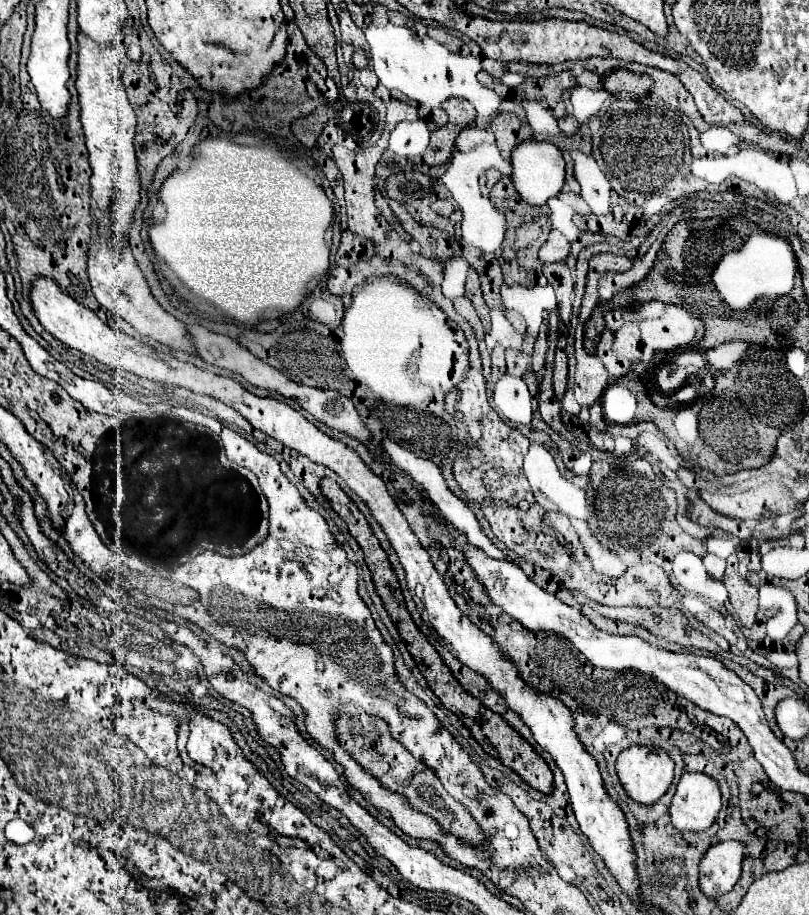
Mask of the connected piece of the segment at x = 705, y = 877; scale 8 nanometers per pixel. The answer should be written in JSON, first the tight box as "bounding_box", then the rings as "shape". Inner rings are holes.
{"bounding_box":[699,842,745,898],"shape":[[[717,842],[711,846],[699,862],[699,888],[707,898],[719,898],[727,894],[741,876],[741,862],[745,858],[745,846],[741,842]]]}

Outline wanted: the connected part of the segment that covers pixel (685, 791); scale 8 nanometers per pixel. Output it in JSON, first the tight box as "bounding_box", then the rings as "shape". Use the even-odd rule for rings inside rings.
{"bounding_box":[669,772,721,832],"shape":[[[685,772],[669,806],[671,824],[679,832],[705,832],[721,810],[719,784],[701,772]]]}

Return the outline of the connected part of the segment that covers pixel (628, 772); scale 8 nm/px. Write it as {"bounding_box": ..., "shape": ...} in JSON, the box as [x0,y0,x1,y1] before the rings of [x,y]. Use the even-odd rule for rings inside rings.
{"bounding_box":[615,746,673,806],"shape":[[[631,746],[631,748],[623,750],[617,756],[615,770],[617,770],[619,782],[625,788],[627,796],[645,806],[655,804],[673,782],[673,760],[669,758],[669,754],[665,750],[661,750],[657,746]]]}

